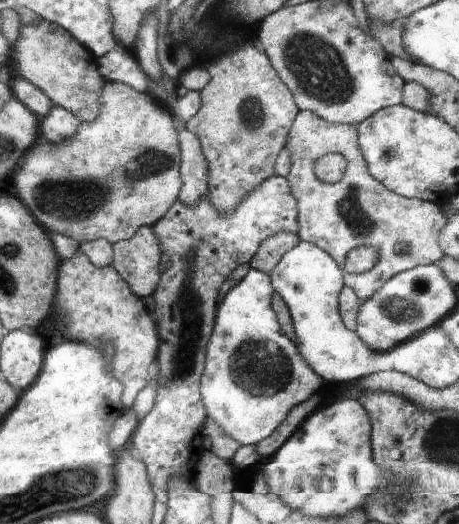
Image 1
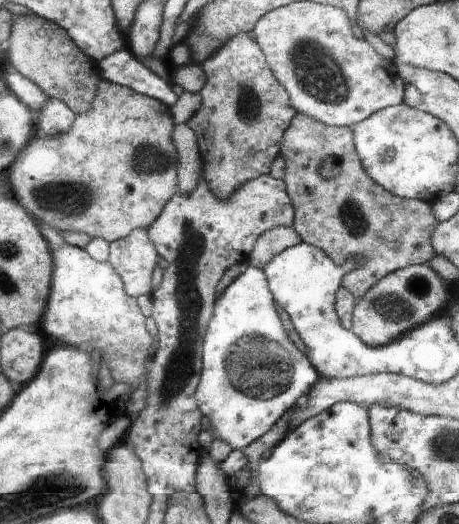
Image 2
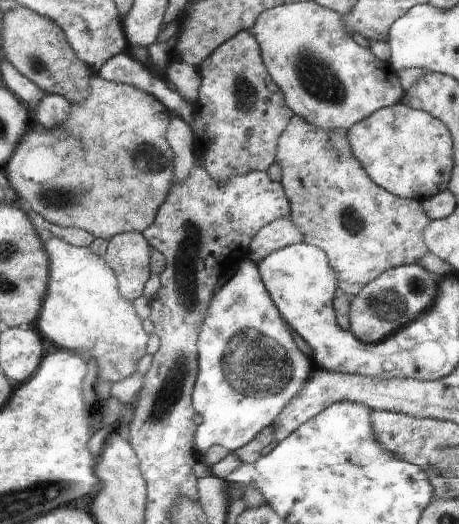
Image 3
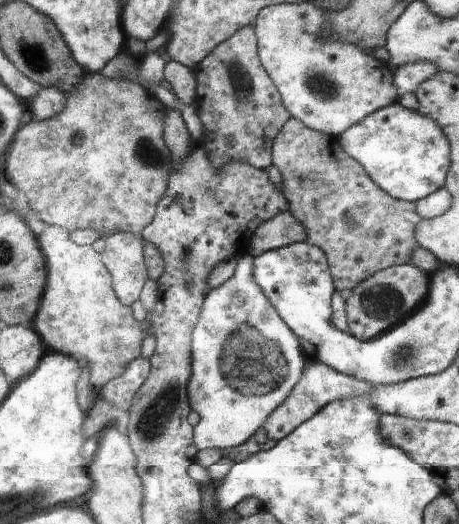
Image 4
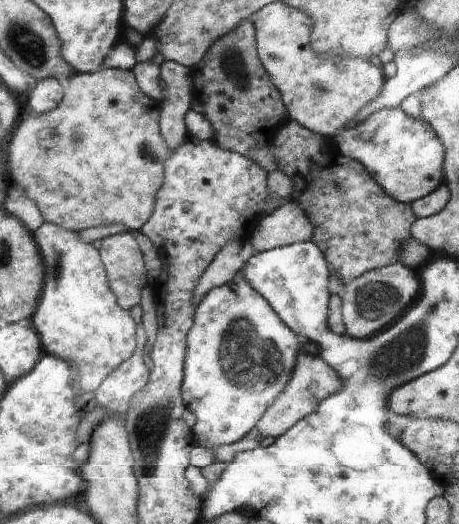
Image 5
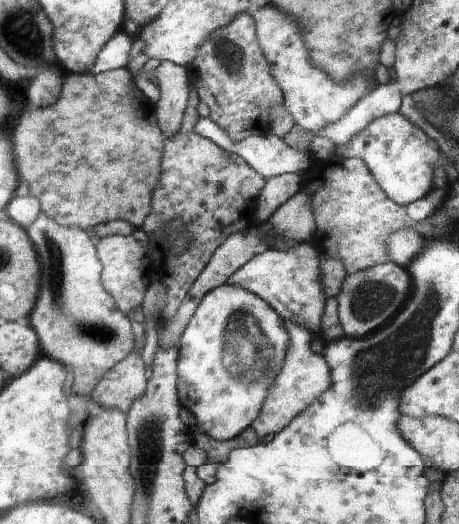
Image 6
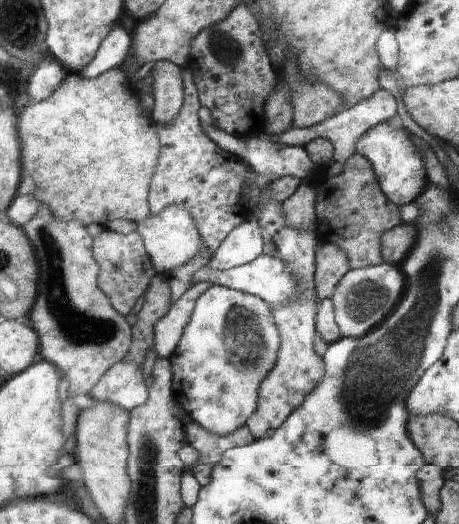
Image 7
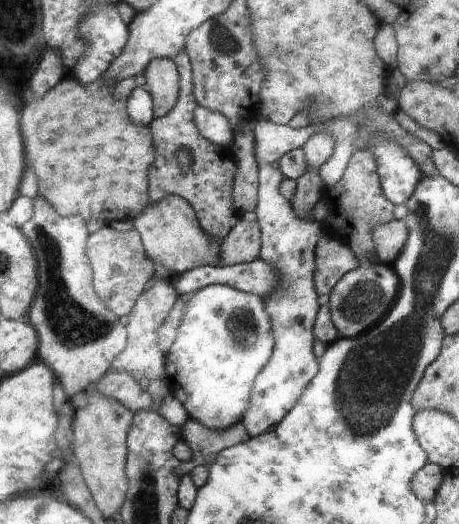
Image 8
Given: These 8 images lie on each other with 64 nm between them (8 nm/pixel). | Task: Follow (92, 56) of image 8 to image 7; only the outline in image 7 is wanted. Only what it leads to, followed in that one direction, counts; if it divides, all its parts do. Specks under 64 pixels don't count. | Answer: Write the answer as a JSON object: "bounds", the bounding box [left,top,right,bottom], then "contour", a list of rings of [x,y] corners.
{"bounds":[82,23,131,78],"contour":[[[117,23],[116,26],[112,26],[110,34],[102,40],[98,52],[82,75],[86,78],[94,78],[97,74],[106,71],[109,66],[123,63],[131,46],[131,32]]]}

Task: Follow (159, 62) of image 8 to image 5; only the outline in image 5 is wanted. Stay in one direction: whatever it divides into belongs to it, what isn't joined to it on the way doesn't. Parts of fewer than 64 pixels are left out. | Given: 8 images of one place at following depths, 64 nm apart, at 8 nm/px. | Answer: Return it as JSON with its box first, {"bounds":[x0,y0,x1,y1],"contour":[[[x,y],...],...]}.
{"bounds":[159,61,197,152],"contour":[[[164,61],[160,78],[166,82],[166,100],[161,101],[159,128],[170,152],[178,150],[189,137],[184,118],[197,91],[193,70],[178,62]]]}

